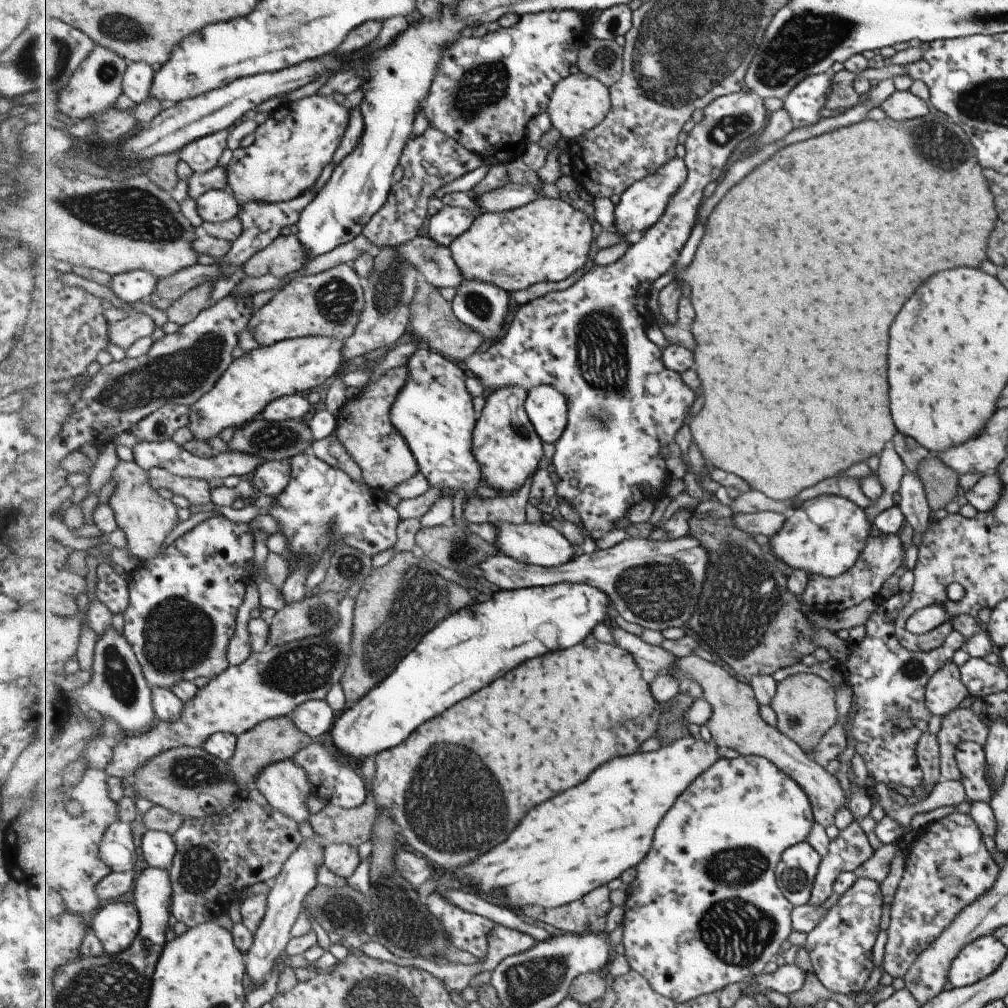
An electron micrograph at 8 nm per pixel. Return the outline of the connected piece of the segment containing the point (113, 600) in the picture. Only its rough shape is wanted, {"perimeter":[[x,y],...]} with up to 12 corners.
{"perimeter":[[112,563],[97,569],[96,597],[113,614],[130,606],[129,580]]}

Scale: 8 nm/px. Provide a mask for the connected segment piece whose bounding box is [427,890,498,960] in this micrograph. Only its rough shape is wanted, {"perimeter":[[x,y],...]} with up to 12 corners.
{"perimeter":[[439,890],[427,904],[451,949],[487,958],[494,920],[451,904]]}

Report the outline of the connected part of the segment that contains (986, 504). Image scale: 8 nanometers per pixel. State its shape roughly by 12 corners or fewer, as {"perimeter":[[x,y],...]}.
{"perimeter":[[998,472],[979,475],[964,497],[977,512],[995,506],[1004,484]]}

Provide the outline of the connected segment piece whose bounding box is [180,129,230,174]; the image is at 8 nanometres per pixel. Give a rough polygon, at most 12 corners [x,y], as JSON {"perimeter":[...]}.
{"perimeter":[[230,129],[191,142],[181,159],[198,174],[213,170]]}

